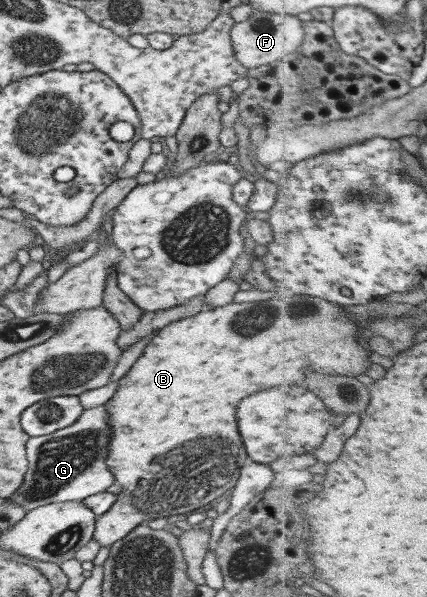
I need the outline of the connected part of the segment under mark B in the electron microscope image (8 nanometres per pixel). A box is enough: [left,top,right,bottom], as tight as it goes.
[93,293,372,547]

